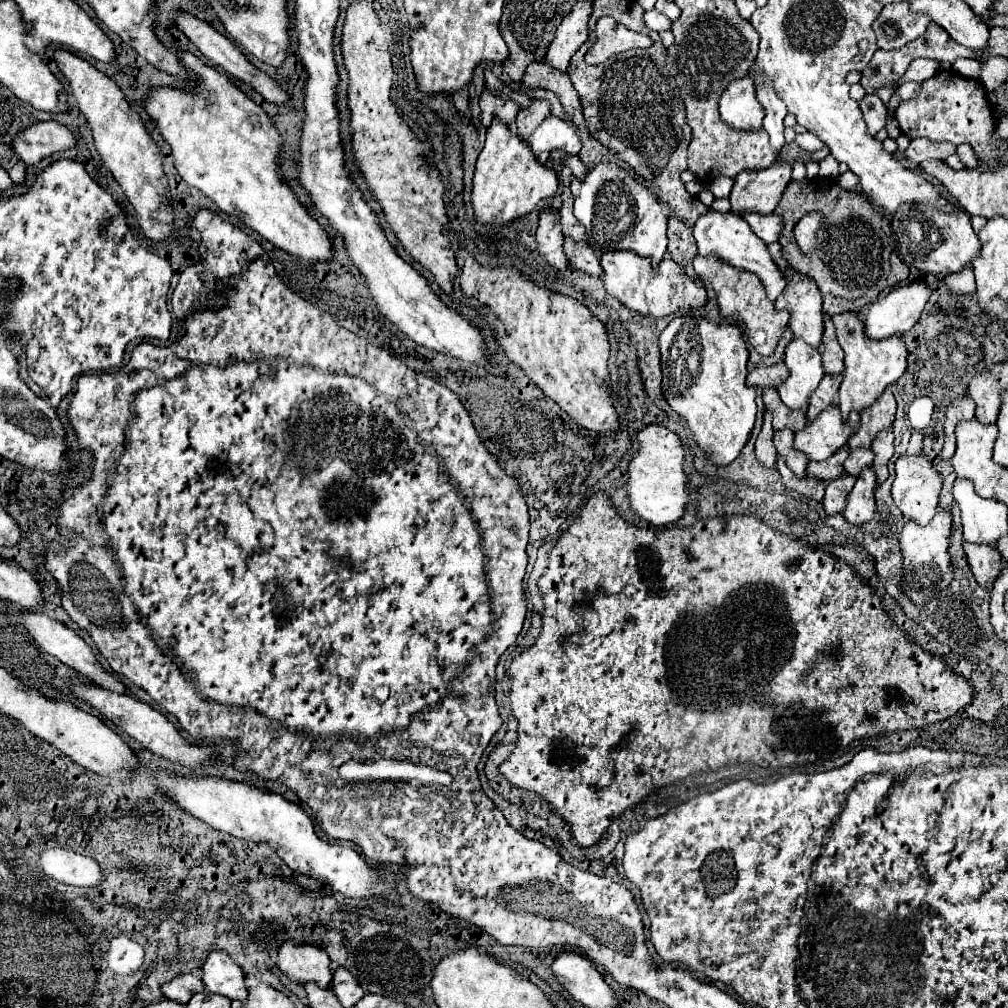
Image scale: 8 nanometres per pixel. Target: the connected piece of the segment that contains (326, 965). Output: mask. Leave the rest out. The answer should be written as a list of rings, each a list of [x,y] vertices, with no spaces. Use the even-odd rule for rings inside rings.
[[[286,941],[278,949],[278,969],[294,983],[316,983],[322,989],[328,989],[332,983],[330,957],[324,949],[316,945],[300,945]]]

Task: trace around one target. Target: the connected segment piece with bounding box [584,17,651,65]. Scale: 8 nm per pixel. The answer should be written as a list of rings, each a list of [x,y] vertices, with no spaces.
[[[600,17],[596,23],[596,43],[588,49],[584,59],[588,65],[600,65],[612,55],[650,46],[651,38],[648,35],[630,31],[612,17]]]

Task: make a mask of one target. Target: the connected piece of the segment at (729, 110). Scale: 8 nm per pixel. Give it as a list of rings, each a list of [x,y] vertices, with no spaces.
[[[752,77],[734,79],[720,97],[720,115],[722,119],[736,129],[752,131],[762,127],[764,111],[756,99],[756,89]]]

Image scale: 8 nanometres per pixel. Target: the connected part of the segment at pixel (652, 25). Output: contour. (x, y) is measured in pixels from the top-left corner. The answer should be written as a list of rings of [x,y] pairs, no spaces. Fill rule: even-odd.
[[[656,9],[644,13],[644,23],[646,23],[648,29],[652,29],[652,31],[656,31],[656,33],[662,33],[662,31],[670,31],[670,29],[672,29],[672,25],[670,25],[672,21],[670,21],[666,15],[658,13]]]

